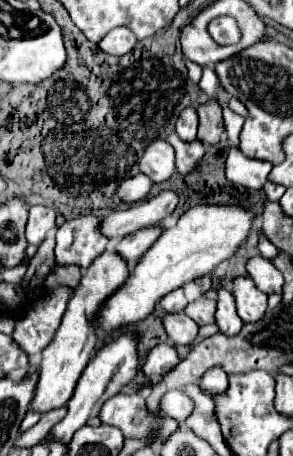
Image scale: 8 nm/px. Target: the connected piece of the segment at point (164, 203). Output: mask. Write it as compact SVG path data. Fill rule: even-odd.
M161 191L157 197L149 199L147 203L135 203L123 211L111 211L99 223L99 233L105 235L108 241L108 250L115 250L117 243L139 229L161 225L175 209L177 193Z

